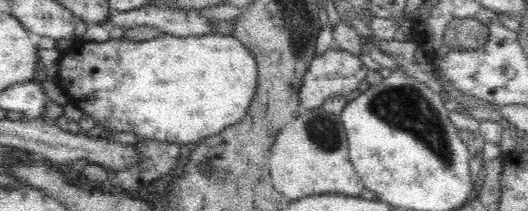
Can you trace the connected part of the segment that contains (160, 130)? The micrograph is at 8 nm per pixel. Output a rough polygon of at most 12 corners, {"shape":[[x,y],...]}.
{"shape":[[229,35],[76,40],[53,78],[97,128],[189,144],[243,118]]}

